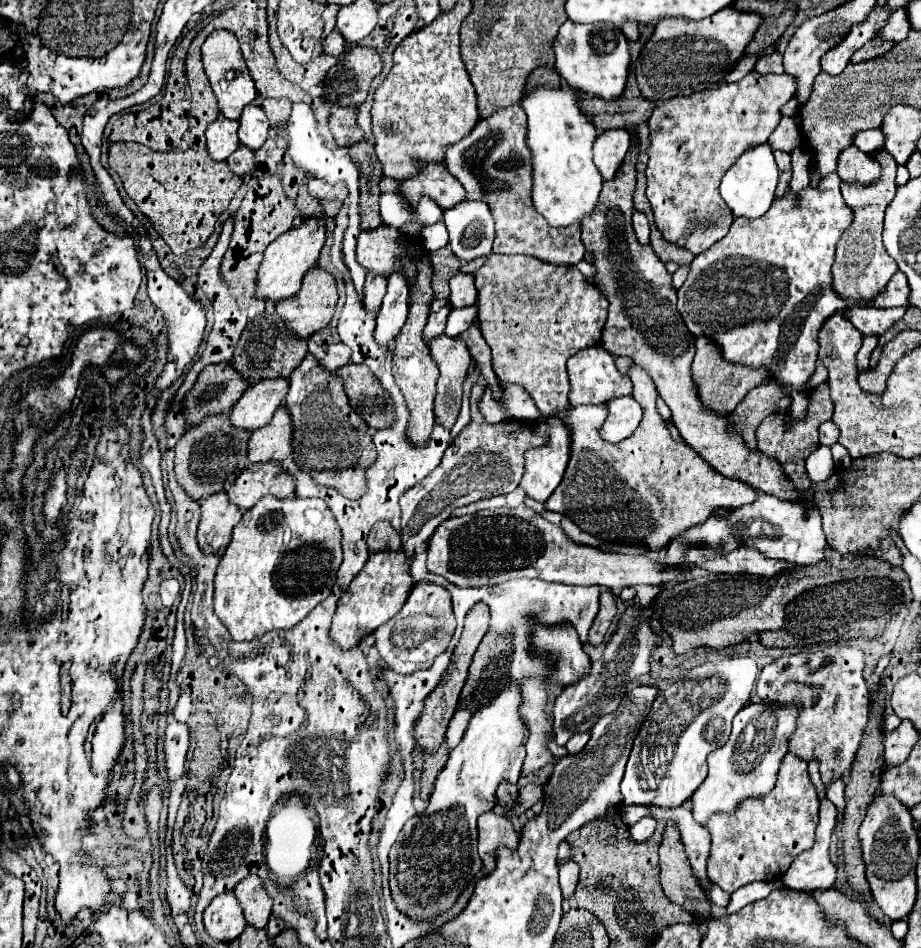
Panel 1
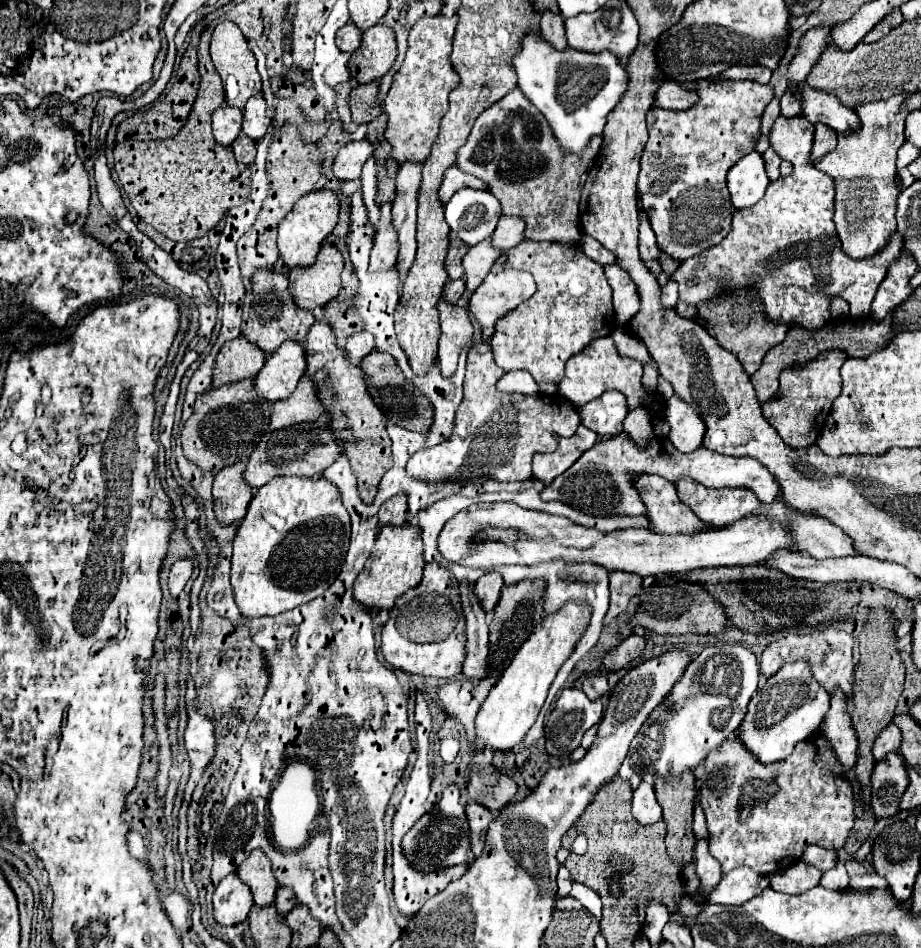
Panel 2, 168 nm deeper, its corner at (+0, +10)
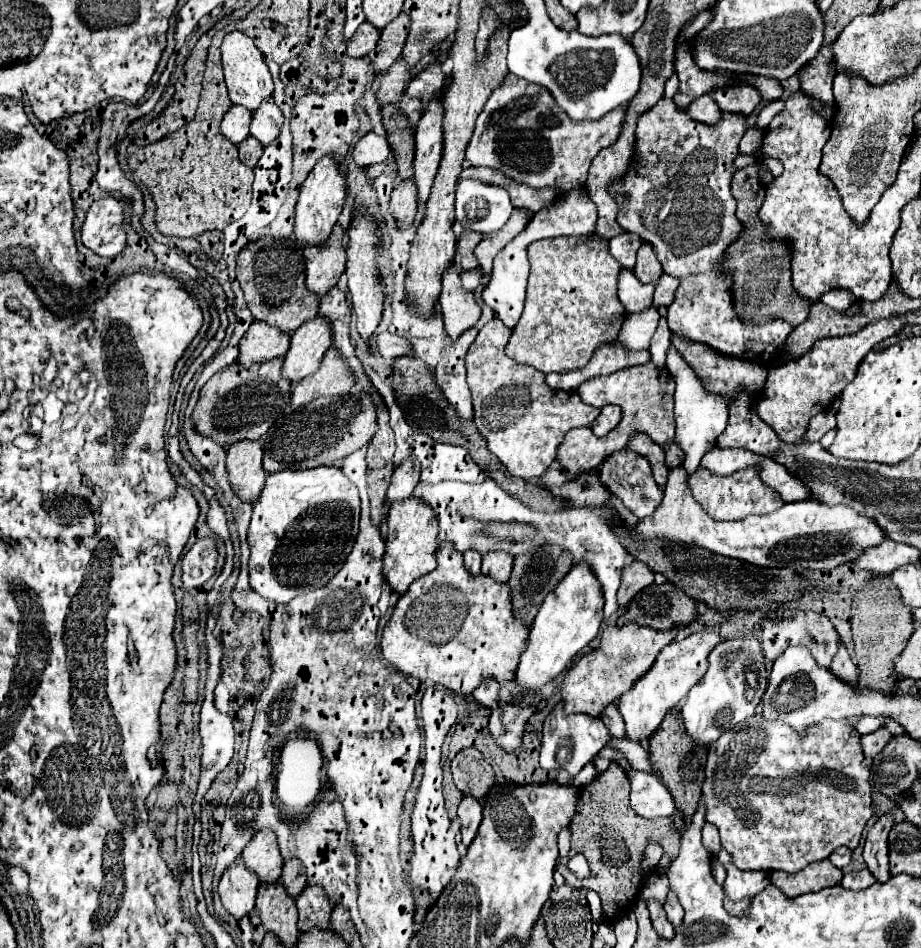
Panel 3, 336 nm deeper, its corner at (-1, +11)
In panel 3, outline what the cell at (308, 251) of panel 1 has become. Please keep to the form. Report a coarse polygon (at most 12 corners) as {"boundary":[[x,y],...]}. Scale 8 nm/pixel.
{"boundary":[[321,158],[307,176],[295,236],[329,238],[347,194],[347,176]]}

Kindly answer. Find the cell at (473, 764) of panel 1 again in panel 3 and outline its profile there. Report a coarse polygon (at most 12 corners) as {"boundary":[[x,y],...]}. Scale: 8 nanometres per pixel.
{"boundary":[[573,564],[533,620],[515,674],[539,690],[597,638],[605,598]]}

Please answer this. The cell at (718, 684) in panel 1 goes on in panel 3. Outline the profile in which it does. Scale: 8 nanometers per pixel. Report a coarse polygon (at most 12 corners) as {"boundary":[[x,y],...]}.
{"boundary":[[755,636],[717,644],[681,706],[699,744],[755,714],[767,664]]}

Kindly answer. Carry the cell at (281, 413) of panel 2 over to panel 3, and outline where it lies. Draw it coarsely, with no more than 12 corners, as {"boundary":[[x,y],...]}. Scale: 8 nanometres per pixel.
{"boundary":[[331,346],[321,370],[295,384],[291,406],[347,394],[355,380]]}

